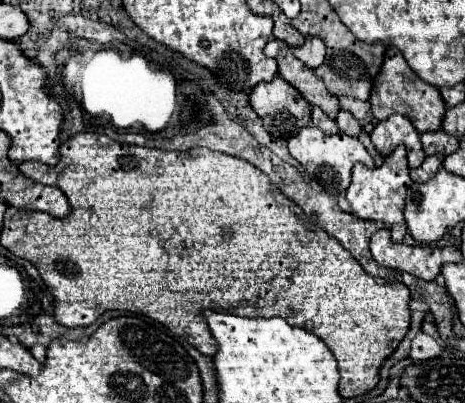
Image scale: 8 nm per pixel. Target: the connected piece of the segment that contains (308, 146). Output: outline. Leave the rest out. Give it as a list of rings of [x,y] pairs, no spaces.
[[[315,125],[303,127],[293,139],[289,139],[289,153],[301,163],[301,167],[307,171],[309,177],[315,177],[315,181],[321,187],[327,187],[329,193],[341,195],[351,183],[351,169],[357,161],[365,163],[367,167],[373,167],[375,161],[363,147],[363,143],[357,137],[351,137],[347,133],[337,133],[337,135],[327,135]]]

